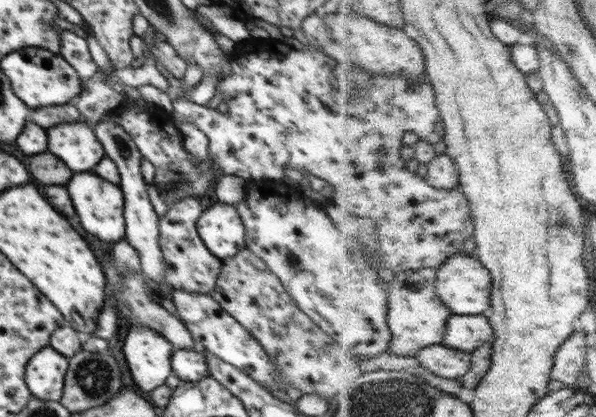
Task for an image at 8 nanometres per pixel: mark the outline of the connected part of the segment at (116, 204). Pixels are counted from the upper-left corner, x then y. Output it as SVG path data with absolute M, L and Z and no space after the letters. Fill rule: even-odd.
M74 174L68 182L68 192L72 198L72 204L76 208L76 214L80 218L80 224L86 232L96 236L104 243L118 243L125 238L125 218L123 217L123 192L119 185L102 180L94 174Z

